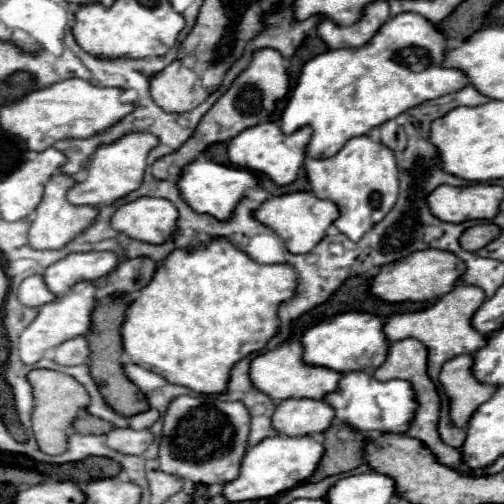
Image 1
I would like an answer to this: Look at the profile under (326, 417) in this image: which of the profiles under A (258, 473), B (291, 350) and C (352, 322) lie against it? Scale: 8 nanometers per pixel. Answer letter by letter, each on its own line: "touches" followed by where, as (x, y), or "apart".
A: touches (300, 435)
B: touches (300, 397)
C: apart

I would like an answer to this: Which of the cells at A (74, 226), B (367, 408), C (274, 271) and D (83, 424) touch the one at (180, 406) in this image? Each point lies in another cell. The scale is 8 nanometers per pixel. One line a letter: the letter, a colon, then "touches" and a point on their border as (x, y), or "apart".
A: apart
B: apart
C: touches (203, 394)
D: apart

